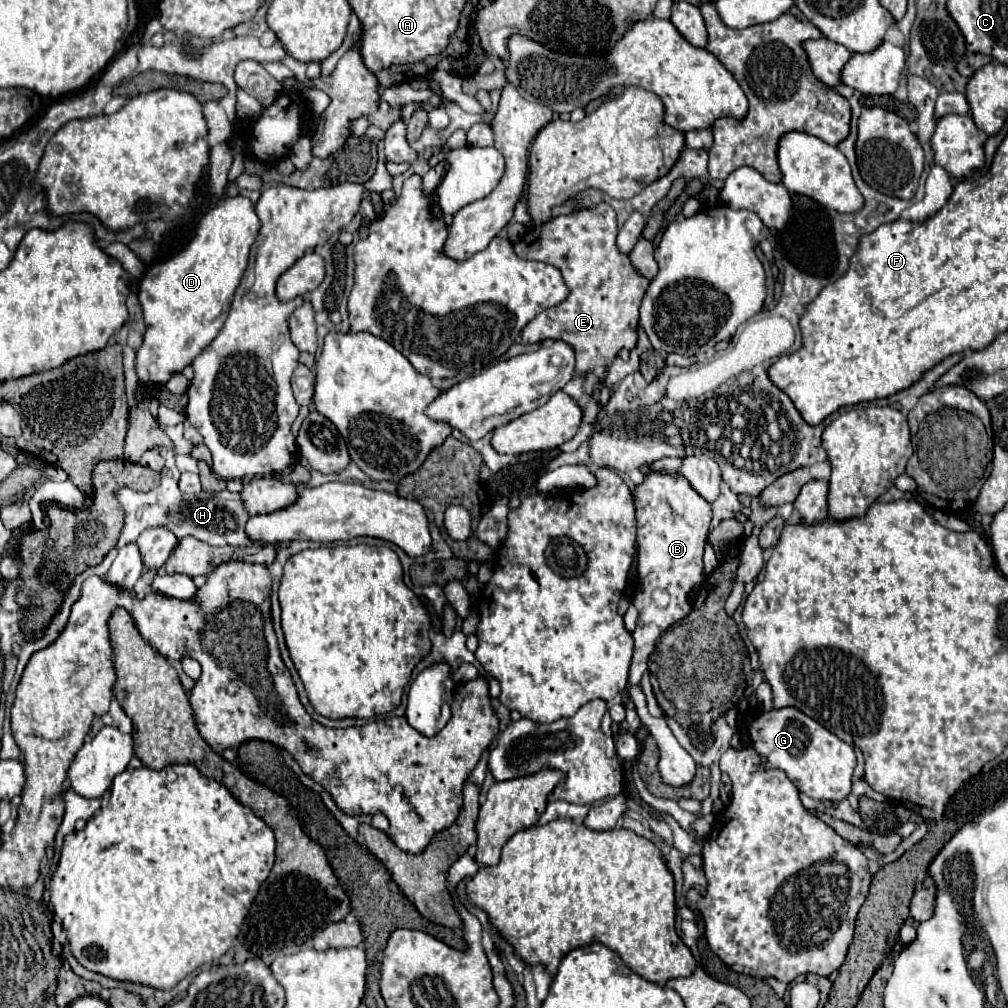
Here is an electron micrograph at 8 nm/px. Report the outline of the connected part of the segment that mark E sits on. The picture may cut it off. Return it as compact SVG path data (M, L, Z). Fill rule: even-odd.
M600 203L594 209L584 209L578 211L576 215L560 215L550 219L540 227L538 237L534 243L524 245L524 241L514 243L514 251L518 257L528 259L528 261L542 261L548 265L554 265L560 269L570 295L564 303L556 307L556 311L542 311L536 315L524 329L522 329L522 343L532 345L532 343L542 343L544 339L560 339L576 351L576 373L592 371L594 367L608 367L616 353L620 349L632 349L636 345L636 325L638 325L638 307L642 303L642 297L648 287L648 279L640 277L632 265L630 259L620 253L616 247L616 215L608 203ZM584 255L594 255L594 259L600 261L588 261Z

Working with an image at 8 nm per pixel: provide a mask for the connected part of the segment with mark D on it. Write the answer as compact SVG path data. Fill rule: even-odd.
M232 195L224 197L214 209L208 209L198 225L196 233L190 239L190 243L172 259L152 265L138 289L138 299L144 311L144 343L136 353L136 373L140 383L144 385L164 385L174 373L180 373L186 365L192 363L192 359L218 335L220 327L224 325L224 319L228 317L234 291L242 279L242 273L248 265L250 247L256 241L260 231L260 219L254 211L254 203L244 195Z

